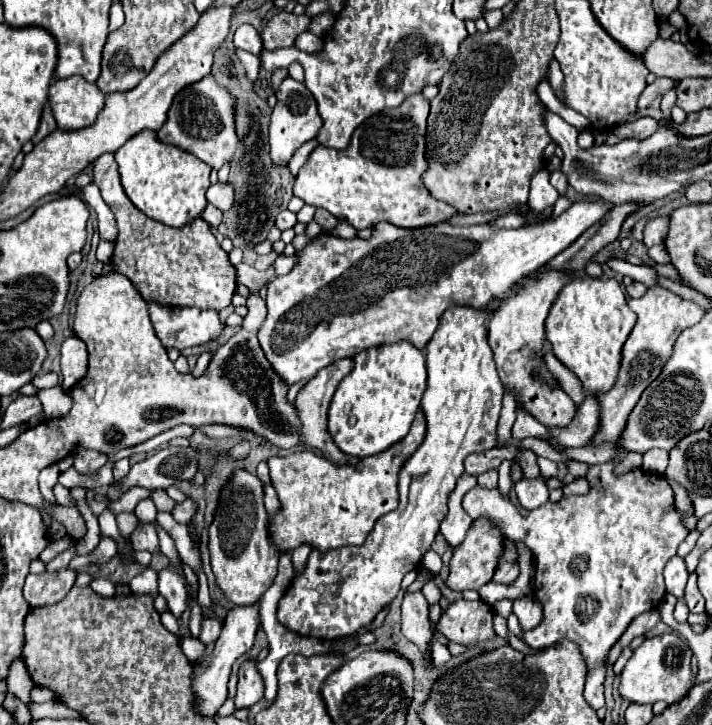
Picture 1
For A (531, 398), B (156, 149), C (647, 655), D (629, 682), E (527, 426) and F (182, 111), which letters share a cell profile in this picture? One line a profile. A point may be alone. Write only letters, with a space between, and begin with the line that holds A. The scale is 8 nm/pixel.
A
B
C D
E
F

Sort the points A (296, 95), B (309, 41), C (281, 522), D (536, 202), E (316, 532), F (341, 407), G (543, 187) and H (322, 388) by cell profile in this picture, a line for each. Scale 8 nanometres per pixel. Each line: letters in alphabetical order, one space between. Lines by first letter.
A
B
C E
D G
F
H

